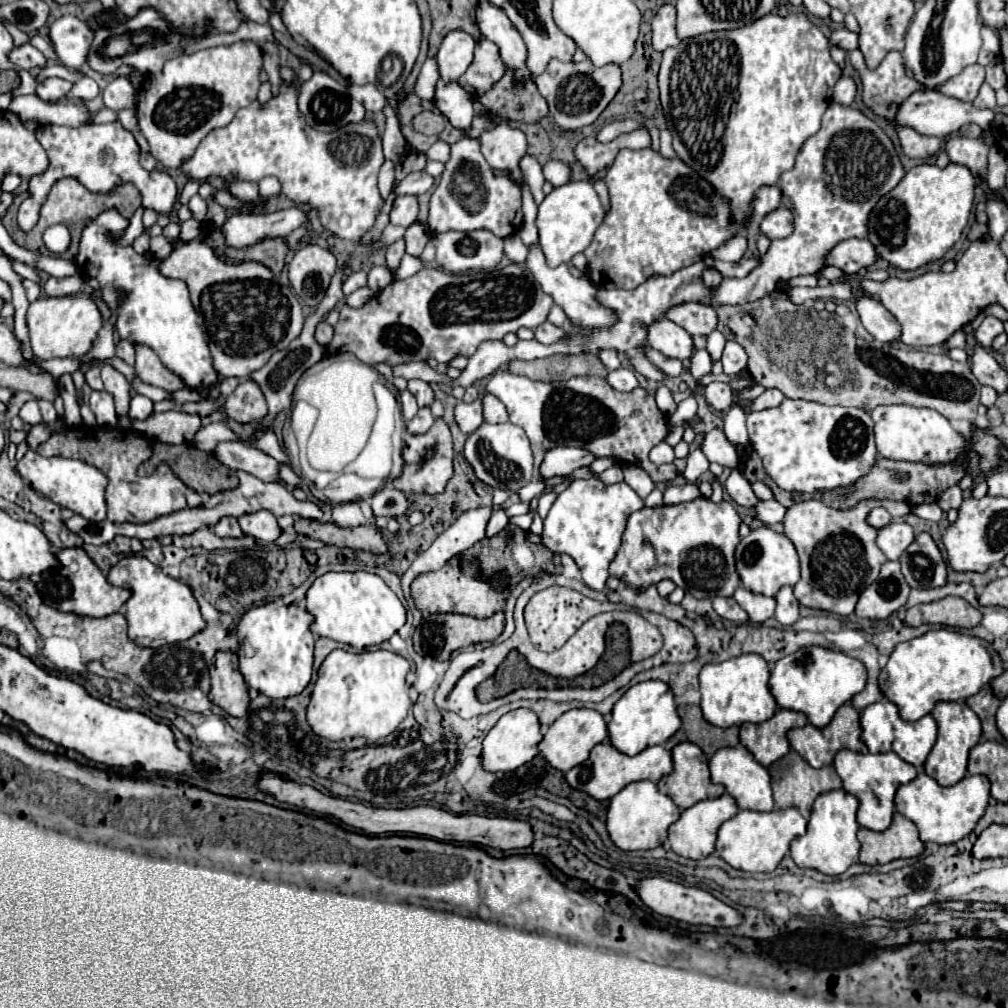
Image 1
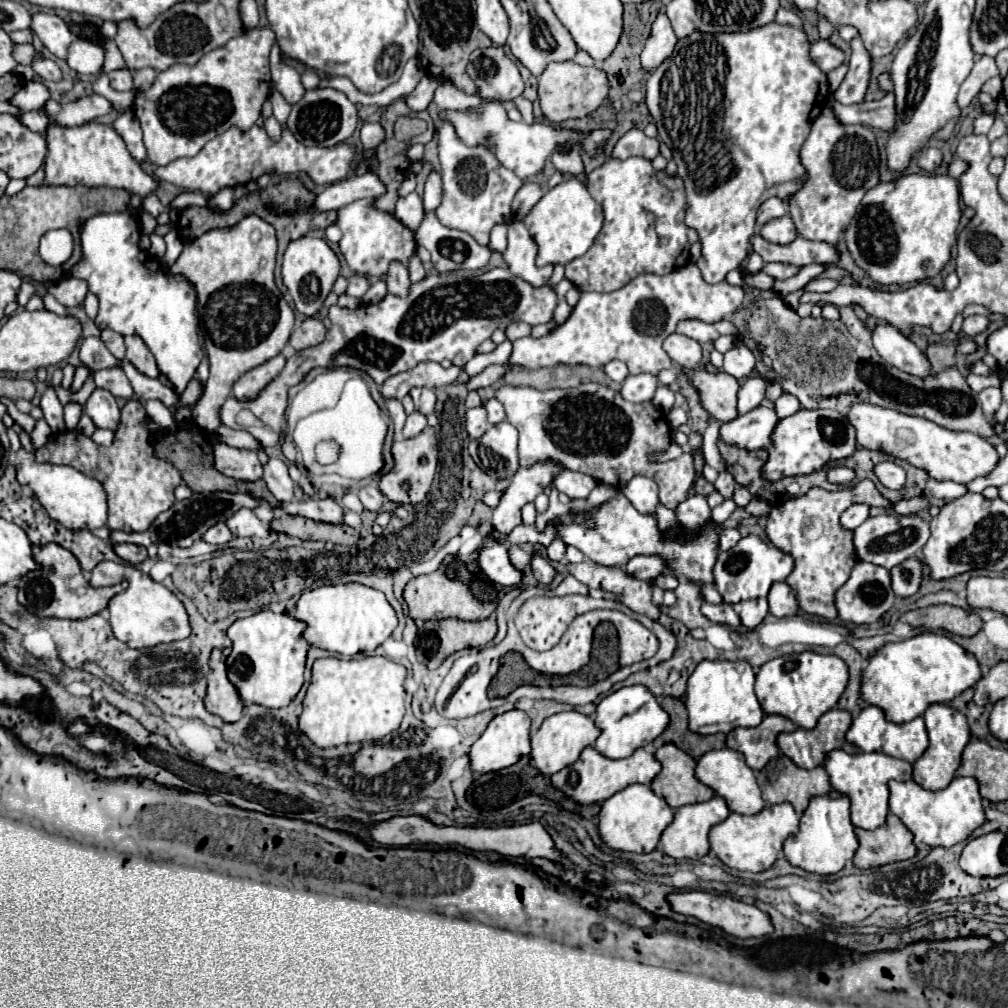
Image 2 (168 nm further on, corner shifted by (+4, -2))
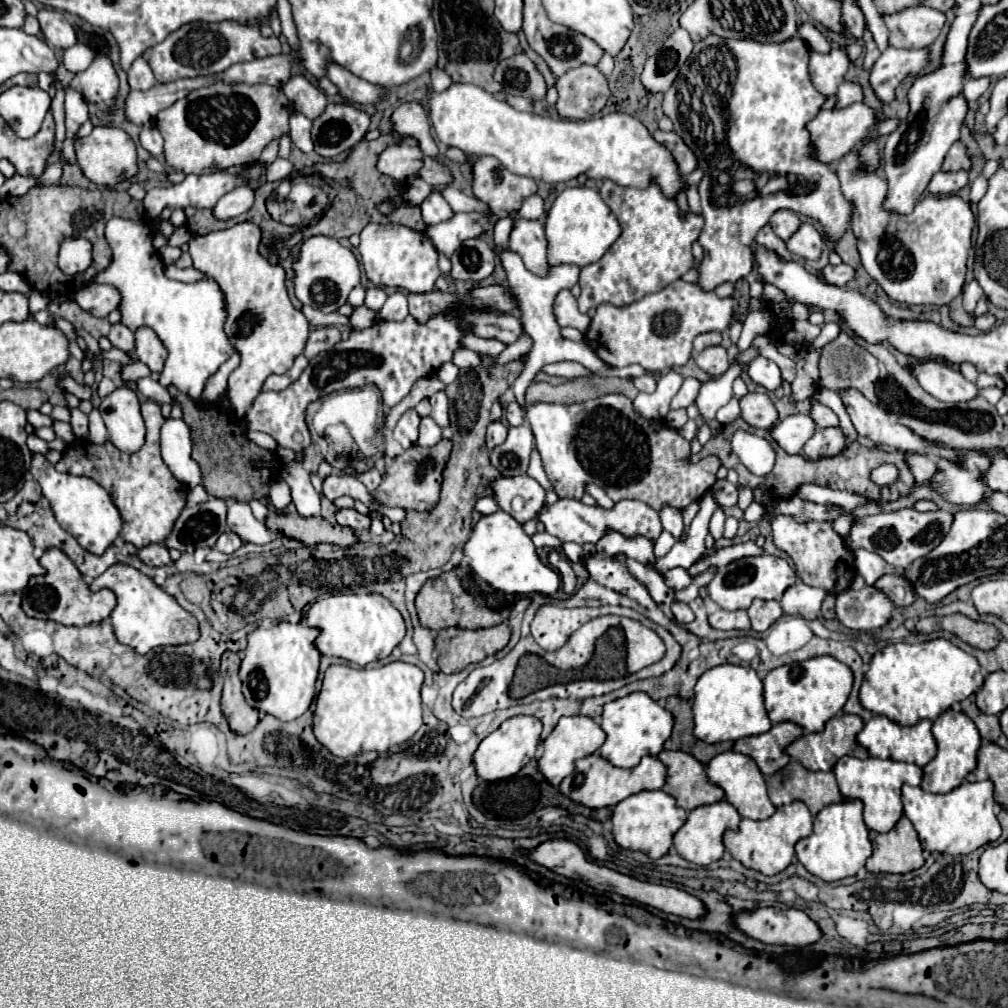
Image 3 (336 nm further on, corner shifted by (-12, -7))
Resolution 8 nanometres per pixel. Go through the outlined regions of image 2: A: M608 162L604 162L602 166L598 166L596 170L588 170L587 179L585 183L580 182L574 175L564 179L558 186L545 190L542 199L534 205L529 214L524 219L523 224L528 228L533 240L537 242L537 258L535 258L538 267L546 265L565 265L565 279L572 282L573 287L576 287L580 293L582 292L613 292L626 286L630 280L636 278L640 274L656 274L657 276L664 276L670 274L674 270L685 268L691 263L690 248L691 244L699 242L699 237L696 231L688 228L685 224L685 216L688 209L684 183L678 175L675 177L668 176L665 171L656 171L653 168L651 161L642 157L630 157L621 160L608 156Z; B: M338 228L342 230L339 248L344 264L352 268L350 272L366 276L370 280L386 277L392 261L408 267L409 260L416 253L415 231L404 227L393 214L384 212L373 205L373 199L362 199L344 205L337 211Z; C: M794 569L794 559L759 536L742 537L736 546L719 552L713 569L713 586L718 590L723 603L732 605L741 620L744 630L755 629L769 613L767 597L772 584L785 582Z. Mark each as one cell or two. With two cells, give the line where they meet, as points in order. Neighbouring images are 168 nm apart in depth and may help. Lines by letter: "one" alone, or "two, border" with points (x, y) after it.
A: two, border (585, 183), (587, 192), (601, 207), (603, 221), (599, 232), (587, 250), (565, 265)
B: one
C: two, border (766, 598), (743, 599), (731, 604)

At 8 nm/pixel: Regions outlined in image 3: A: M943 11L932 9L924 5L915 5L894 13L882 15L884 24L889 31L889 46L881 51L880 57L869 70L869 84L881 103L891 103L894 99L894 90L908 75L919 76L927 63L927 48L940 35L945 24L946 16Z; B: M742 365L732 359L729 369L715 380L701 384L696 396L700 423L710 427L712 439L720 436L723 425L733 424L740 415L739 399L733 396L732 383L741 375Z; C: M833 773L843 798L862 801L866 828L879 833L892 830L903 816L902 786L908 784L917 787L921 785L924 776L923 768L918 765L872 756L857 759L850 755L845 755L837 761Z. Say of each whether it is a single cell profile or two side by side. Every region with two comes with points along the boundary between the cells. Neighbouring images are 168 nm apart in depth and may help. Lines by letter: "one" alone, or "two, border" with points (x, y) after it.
A: two, border (889, 46), (909, 49), (926, 48)
B: two, border (732, 395), (731, 399), (715, 414), (715, 417), (723, 424)
C: one

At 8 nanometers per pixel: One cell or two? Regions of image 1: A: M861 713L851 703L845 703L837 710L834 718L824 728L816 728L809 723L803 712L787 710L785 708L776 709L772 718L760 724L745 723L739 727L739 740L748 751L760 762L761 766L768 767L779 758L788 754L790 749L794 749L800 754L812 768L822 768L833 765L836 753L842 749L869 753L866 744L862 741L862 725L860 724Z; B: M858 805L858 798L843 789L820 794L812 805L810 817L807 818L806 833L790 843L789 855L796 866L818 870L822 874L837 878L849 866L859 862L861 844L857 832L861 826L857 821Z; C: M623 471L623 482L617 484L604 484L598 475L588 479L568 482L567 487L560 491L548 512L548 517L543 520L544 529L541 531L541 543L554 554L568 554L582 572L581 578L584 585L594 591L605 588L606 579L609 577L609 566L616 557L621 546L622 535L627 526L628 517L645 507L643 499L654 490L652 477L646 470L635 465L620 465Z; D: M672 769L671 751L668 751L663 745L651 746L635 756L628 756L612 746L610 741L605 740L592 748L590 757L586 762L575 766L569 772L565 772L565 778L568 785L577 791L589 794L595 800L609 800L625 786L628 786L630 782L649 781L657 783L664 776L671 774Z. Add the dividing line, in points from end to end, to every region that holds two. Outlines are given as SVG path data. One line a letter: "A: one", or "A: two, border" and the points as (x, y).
A: two, border (808, 723), (803, 726), (792, 727), (786, 733), (791, 748)
B: one
C: two, border (623, 480), (638, 496), (643, 498)
D: one

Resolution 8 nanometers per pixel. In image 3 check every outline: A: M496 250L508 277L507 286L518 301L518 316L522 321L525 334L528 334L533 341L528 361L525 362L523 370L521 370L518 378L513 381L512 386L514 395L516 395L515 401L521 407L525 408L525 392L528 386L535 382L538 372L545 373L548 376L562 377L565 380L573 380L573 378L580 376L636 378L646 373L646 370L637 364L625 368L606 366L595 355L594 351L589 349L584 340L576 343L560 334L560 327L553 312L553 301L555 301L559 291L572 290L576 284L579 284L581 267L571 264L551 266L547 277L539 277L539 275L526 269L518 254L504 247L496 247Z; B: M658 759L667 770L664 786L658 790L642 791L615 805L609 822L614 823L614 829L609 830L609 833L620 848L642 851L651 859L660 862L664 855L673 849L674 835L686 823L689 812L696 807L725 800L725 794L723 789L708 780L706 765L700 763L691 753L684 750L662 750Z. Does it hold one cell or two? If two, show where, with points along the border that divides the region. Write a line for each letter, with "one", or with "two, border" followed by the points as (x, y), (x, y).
A: two, border (541, 371), (540, 369), (548, 362), (567, 359), (580, 362), (593, 375)
B: two, border (661, 790), (670, 795), (677, 804), (688, 812)

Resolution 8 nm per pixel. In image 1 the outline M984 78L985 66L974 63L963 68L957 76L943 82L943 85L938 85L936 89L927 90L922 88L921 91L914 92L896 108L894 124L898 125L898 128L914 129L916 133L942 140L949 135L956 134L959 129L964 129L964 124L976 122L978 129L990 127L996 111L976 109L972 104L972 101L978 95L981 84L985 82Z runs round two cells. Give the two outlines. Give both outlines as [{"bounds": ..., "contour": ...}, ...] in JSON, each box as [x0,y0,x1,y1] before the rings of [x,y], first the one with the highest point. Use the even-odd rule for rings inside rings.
[{"bounds":[936,63,985,103],"contour":[[[974,63],[963,68],[957,76],[943,82],[943,85],[938,85],[936,90],[941,94],[945,94],[945,96],[972,103],[976,95],[978,95],[981,84],[985,82],[984,78],[985,66]]]},{"bounds":[894,88,996,140],"contour":[[[922,88],[919,92],[909,95],[904,103],[896,108],[897,113],[894,116],[894,124],[898,128],[909,128],[916,130],[916,133],[937,137],[942,140],[949,135],[956,134],[959,129],[964,129],[964,124],[976,122],[978,129],[990,127],[996,111],[976,109],[971,102],[964,102],[951,96],[945,96],[936,89],[927,90]]]}]

